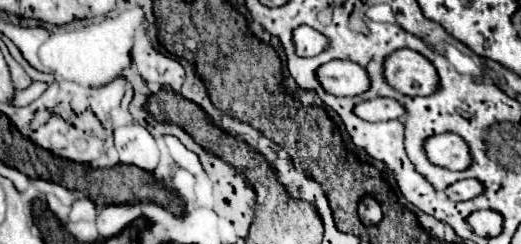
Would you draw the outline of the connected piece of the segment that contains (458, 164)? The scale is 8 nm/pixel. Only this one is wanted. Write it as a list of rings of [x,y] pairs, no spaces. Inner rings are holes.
[[[451,132],[429,136],[423,142],[423,150],[431,164],[447,170],[465,170],[471,164],[469,146]]]

